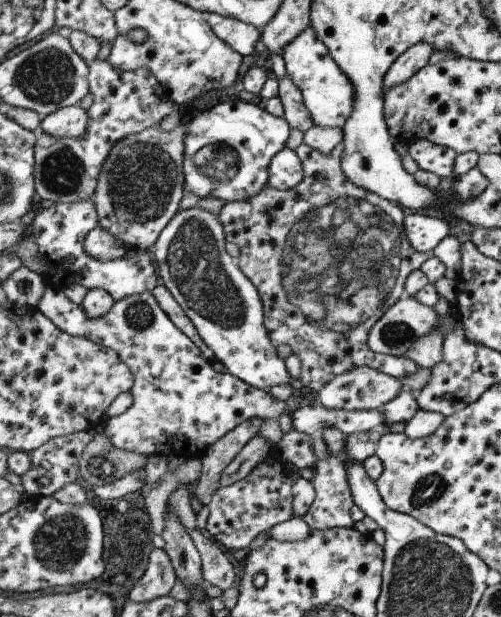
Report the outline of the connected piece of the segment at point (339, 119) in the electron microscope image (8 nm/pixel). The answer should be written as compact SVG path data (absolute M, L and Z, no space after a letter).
M308 28L284 48L282 56L287 63L288 76L303 93L304 105L310 110L315 125L344 129L349 117L353 115L357 93L353 81L338 65L329 47L318 37L317 31Z

